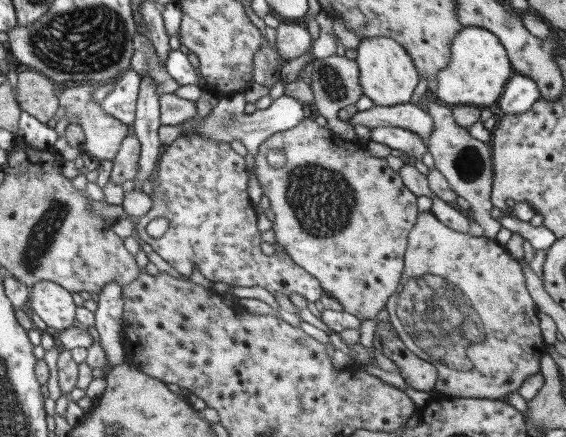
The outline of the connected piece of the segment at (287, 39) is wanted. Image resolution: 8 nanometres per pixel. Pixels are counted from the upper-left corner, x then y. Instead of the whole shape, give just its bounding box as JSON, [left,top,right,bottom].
[275,23,311,62]

